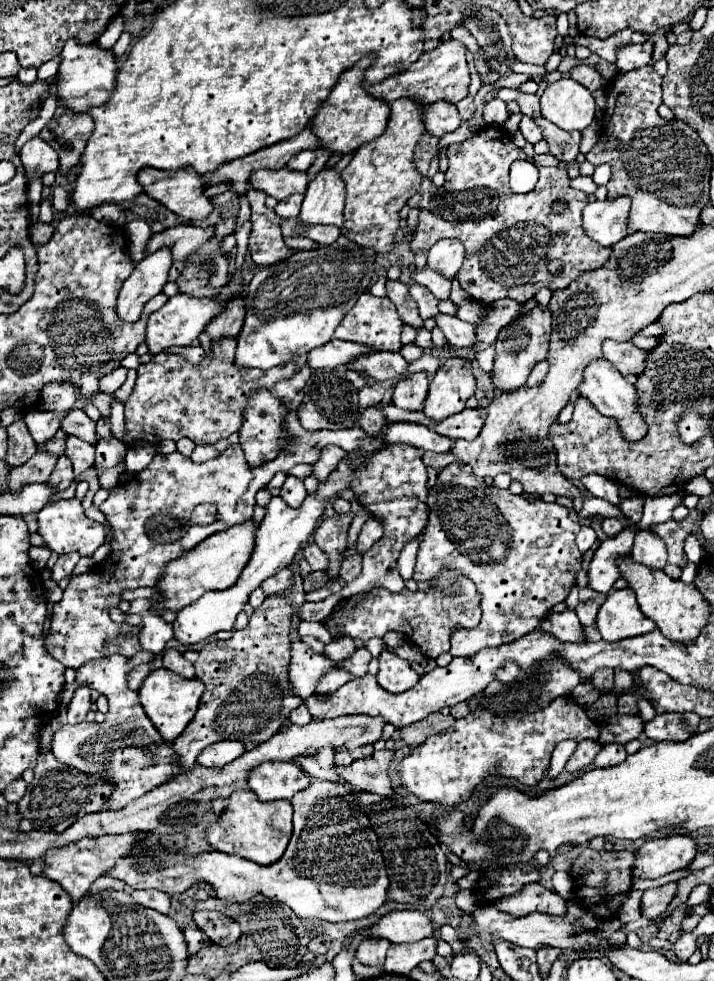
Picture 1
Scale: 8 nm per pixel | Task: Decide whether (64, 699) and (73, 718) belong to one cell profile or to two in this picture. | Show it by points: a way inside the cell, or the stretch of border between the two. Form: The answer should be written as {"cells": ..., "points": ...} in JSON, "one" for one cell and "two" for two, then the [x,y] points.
{"cells":"two","points":[[66,709],[68,704],[70,704],[70,702],[72,701],[74,692],[78,687],[87,686],[91,689]]}

